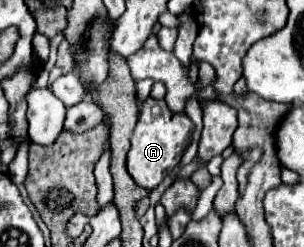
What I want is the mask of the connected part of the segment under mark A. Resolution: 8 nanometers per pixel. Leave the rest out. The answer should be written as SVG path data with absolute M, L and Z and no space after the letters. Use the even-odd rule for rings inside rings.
M144 100L132 134L132 148L128 152L128 172L134 182L146 190L154 190L180 162L182 154L192 142L192 132L194 124L186 114L172 114L164 100Z

